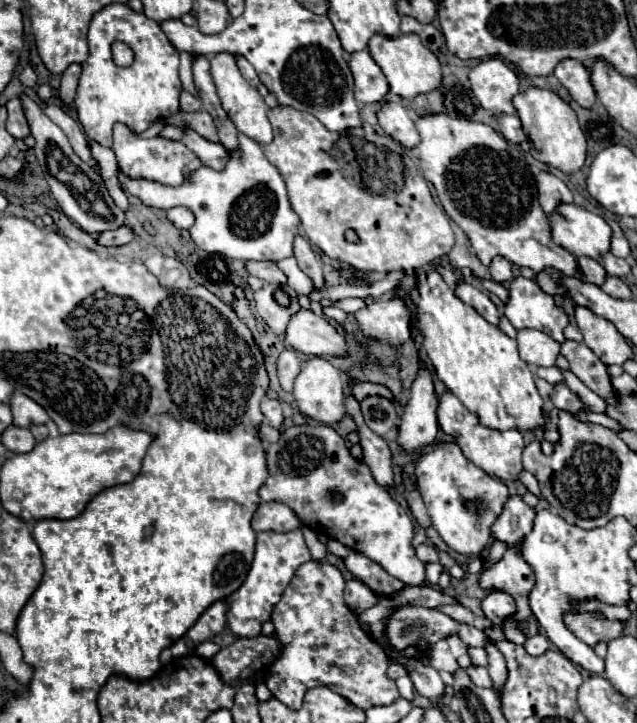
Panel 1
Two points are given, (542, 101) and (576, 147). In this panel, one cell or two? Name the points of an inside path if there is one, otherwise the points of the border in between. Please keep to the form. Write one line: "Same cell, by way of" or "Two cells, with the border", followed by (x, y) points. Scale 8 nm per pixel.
Same cell, by way of (541, 103), (560, 139)

